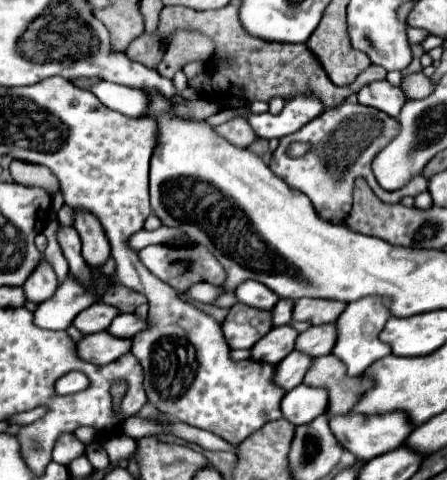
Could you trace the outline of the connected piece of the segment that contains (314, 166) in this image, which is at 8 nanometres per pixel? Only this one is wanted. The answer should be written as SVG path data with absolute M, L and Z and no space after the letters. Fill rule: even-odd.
M342 103L334 109L326 109L322 115L318 115L316 119L312 119L310 123L306 123L300 131L286 135L280 139L278 149L272 155L270 161L270 169L284 179L292 189L304 193L310 197L316 213L330 221L330 223L338 223L342 225L346 215L352 209L352 185L358 177L364 177L368 181L368 185L372 187L372 191L376 193L376 197L382 203L400 203L402 197L410 195L416 197L418 193L428 189L428 181L424 177L414 177L406 187L398 189L398 191L384 191L370 169L370 163L374 159L374 155L386 147L390 143L392 137L398 135L398 121L388 117L386 113L372 109L372 107L364 107L364 105L354 105L354 103ZM294 141L304 141L310 145L308 153L292 159L288 157L288 145Z

